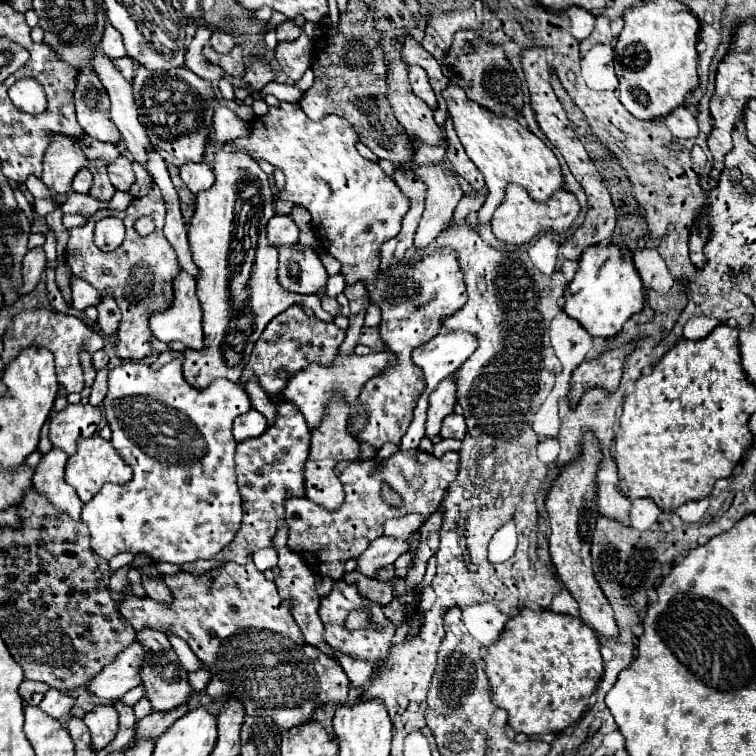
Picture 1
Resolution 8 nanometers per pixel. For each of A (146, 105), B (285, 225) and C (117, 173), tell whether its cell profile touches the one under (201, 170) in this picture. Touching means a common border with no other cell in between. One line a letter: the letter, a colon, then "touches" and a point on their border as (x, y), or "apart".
A: touches (190, 161)
B: apart
C: apart

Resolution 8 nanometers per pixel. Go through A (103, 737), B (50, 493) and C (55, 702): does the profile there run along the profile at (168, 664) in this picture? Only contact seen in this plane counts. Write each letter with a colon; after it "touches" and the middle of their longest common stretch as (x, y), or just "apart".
A: apart
B: apart
C: apart

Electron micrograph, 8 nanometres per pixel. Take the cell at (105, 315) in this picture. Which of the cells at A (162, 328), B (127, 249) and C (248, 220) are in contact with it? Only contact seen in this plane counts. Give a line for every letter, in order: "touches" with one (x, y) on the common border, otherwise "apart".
A: apart
B: touches (117, 306)
C: apart

